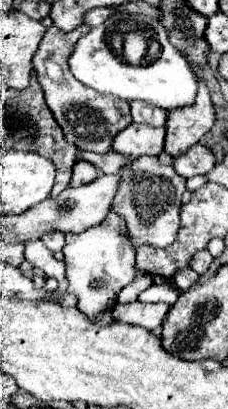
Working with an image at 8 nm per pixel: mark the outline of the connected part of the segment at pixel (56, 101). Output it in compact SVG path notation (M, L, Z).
M81 24L77 30L71 30L71 32L65 32L57 26L49 26L39 44L37 56L33 56L33 70L37 72L37 80L43 88L45 102L53 112L57 124L61 126L65 140L75 144L81 150L105 154L111 150L115 134L121 132L125 126L129 126L133 118L129 114L129 102L113 98L109 94L97 94L95 90L89 90L85 84L77 82L77 78L73 78L67 60L77 40L85 36L89 30L91 26L87 24Z

